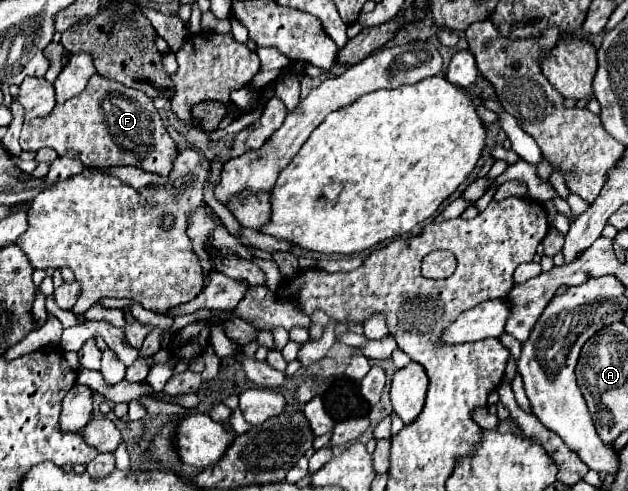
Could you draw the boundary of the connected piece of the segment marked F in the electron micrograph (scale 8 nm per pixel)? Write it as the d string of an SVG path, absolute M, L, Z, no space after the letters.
M94 74L78 96L56 104L46 118L26 122L20 134L20 146L22 150L34 152L54 148L58 156L80 160L84 166L94 168L132 164L164 178L170 174L178 156L178 148L156 112L152 98L100 74Z

